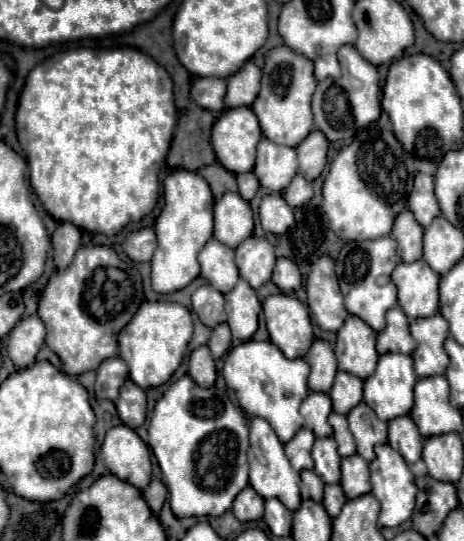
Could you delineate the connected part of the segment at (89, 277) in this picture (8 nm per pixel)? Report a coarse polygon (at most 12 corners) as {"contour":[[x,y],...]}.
{"contour":[[83,246],[49,278],[39,316],[63,370],[117,356],[145,302],[141,274]]}

